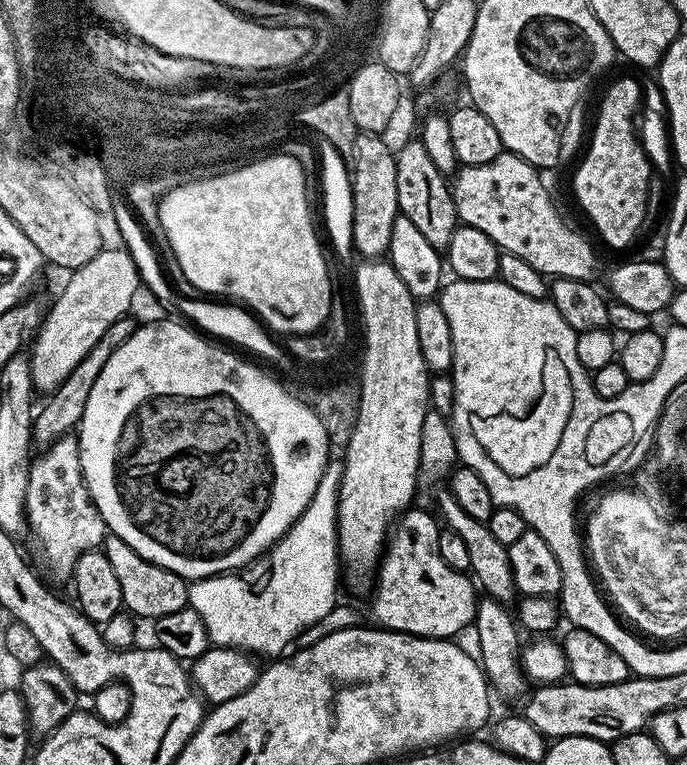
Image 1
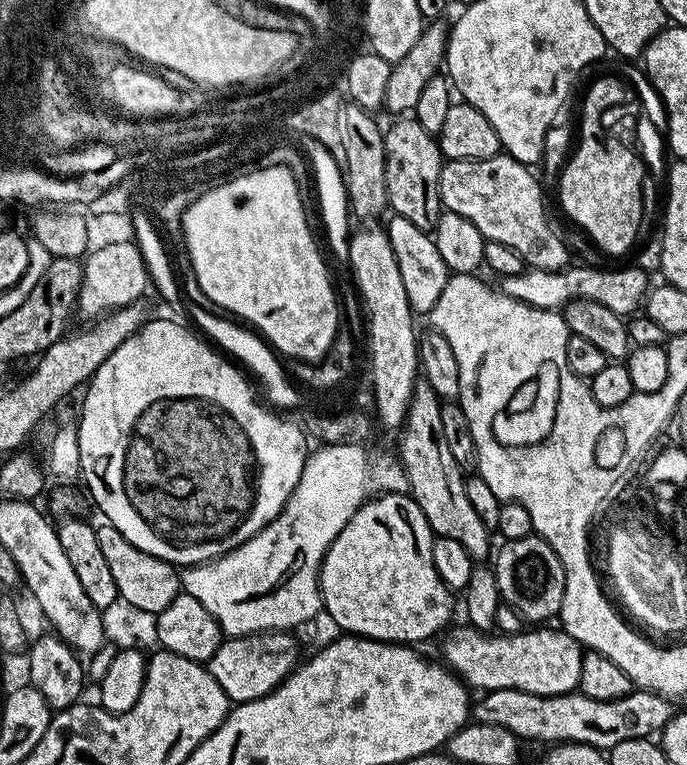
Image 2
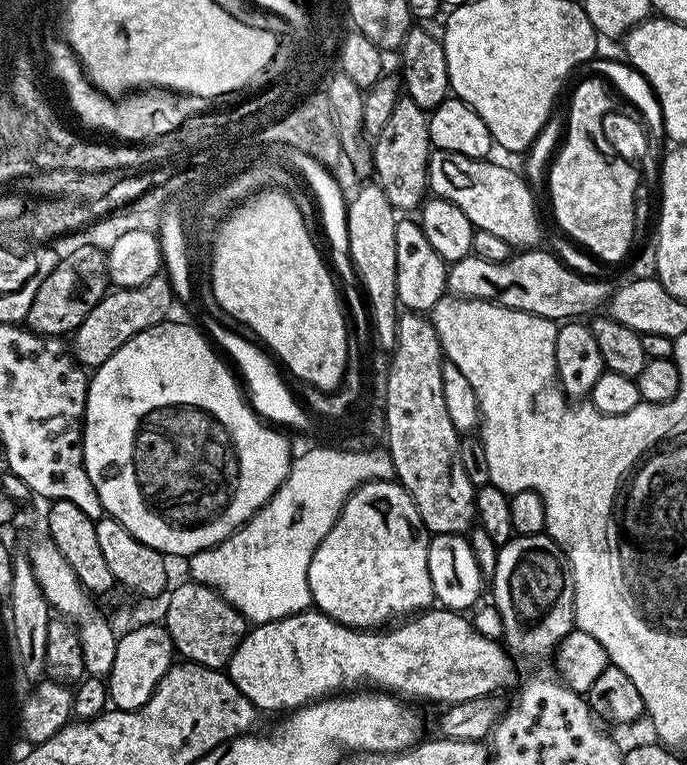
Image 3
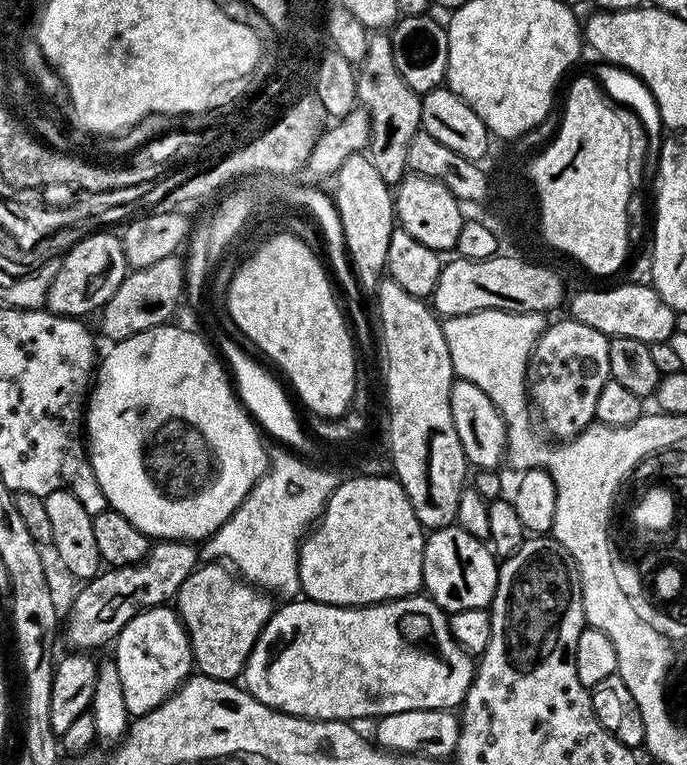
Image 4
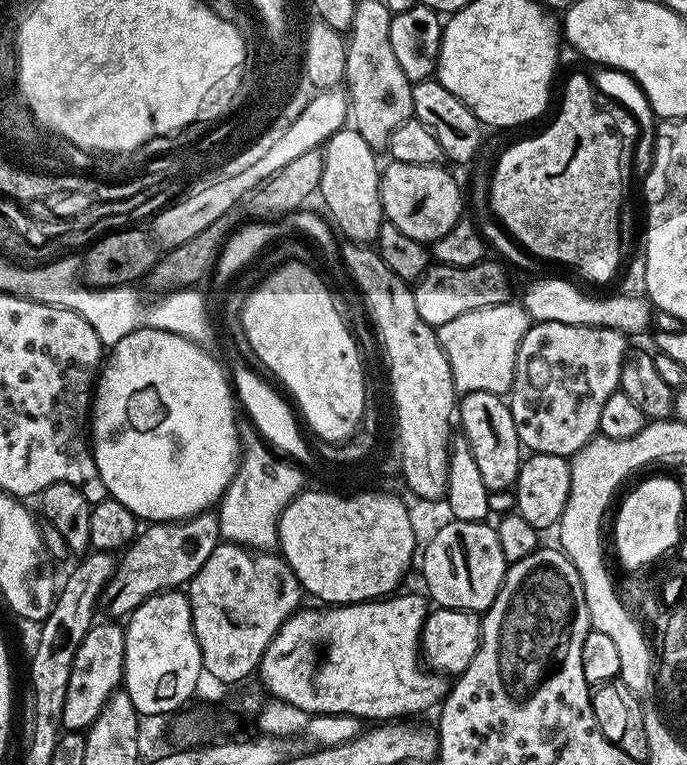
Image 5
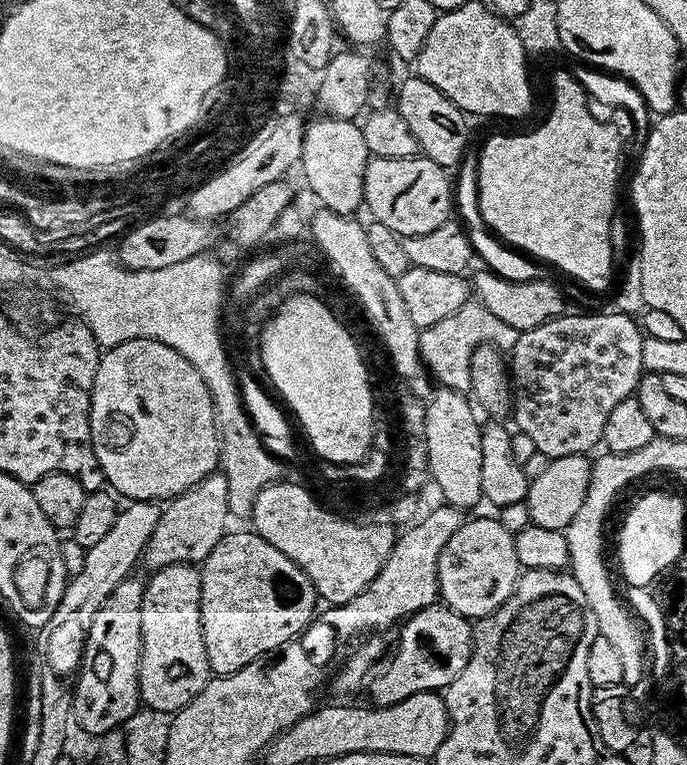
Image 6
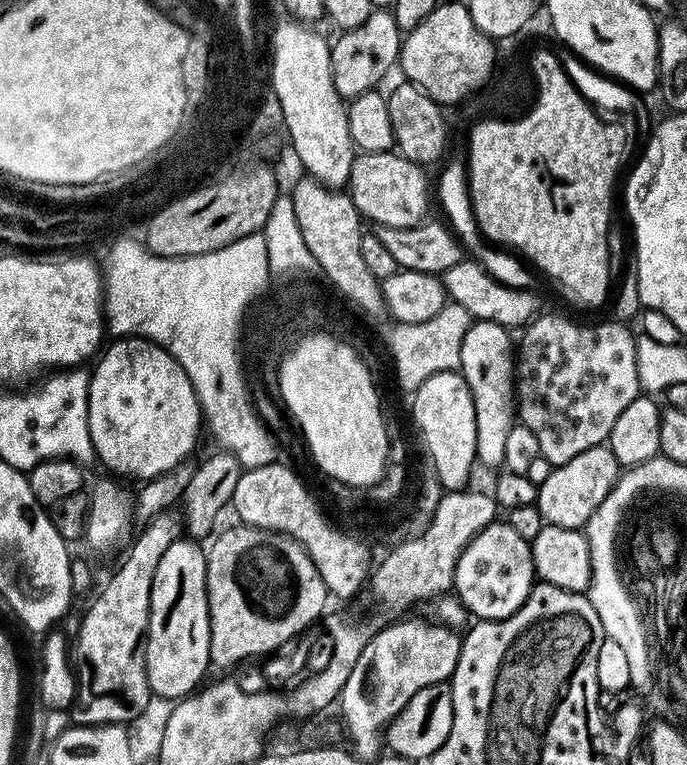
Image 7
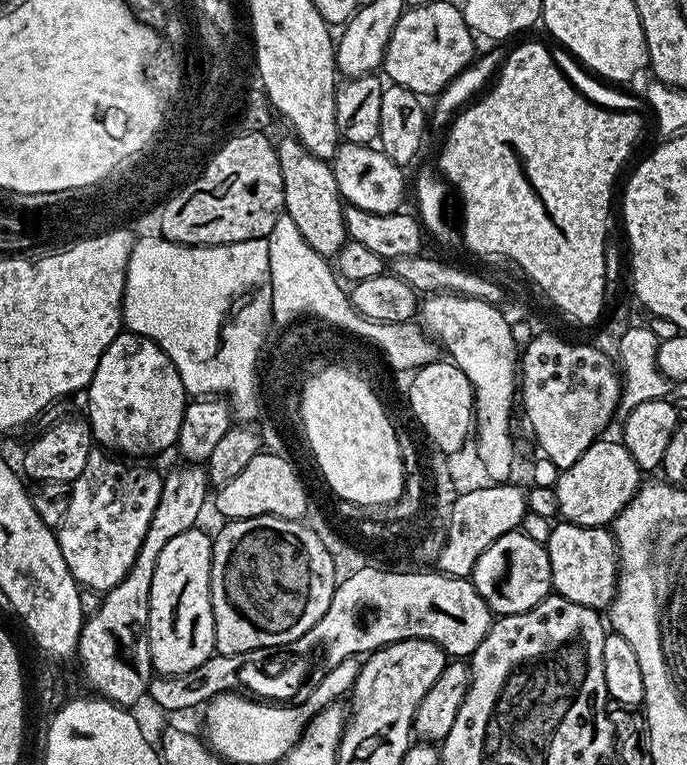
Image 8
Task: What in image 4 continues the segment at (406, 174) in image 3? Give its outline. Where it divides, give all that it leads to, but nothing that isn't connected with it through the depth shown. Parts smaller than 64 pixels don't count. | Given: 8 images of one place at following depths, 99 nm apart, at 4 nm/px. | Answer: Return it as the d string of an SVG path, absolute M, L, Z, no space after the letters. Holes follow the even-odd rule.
M369 35L366 59L356 73L356 99L372 118L372 133L366 152L374 170L378 170L378 175L390 186L399 185L408 172L406 154L410 150L414 134L421 131L421 93L406 86L402 74L398 74L398 66L394 66L393 58L391 35Z

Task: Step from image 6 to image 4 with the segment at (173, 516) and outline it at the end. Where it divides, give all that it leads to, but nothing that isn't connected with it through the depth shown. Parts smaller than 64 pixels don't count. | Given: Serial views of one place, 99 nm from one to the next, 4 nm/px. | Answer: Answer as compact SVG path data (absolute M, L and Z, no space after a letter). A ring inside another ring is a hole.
M162 540L153 543L148 556L138 564L125 568L109 567L87 581L77 591L68 615L62 620L62 640L72 650L92 650L103 644L111 645L130 618L147 608L167 605L177 590L198 566L198 548L186 540Z

